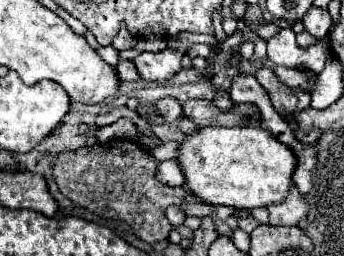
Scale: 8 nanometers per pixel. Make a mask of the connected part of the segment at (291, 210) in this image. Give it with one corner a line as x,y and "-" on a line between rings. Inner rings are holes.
292,185
290,195
282,203
270,205
266,209
270,215
270,225
298,225
298,221
308,215
310,205
296,189
296,185

